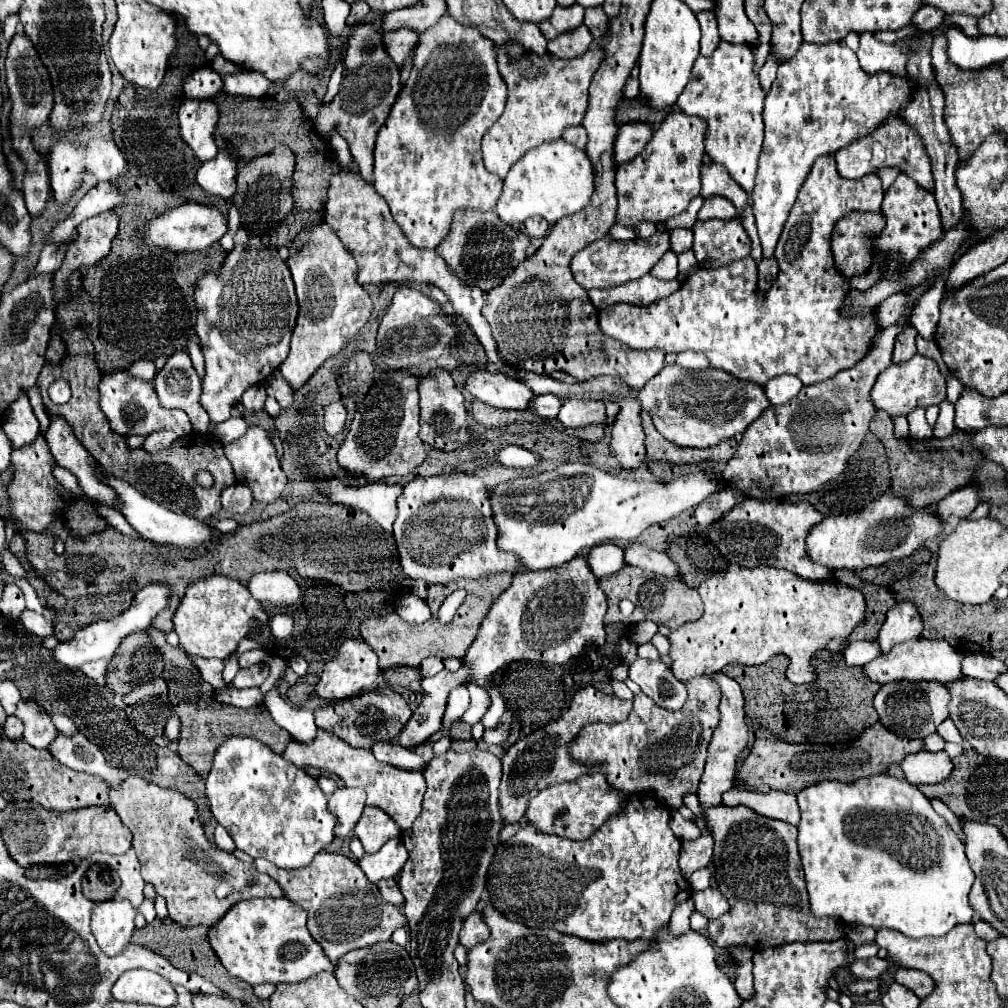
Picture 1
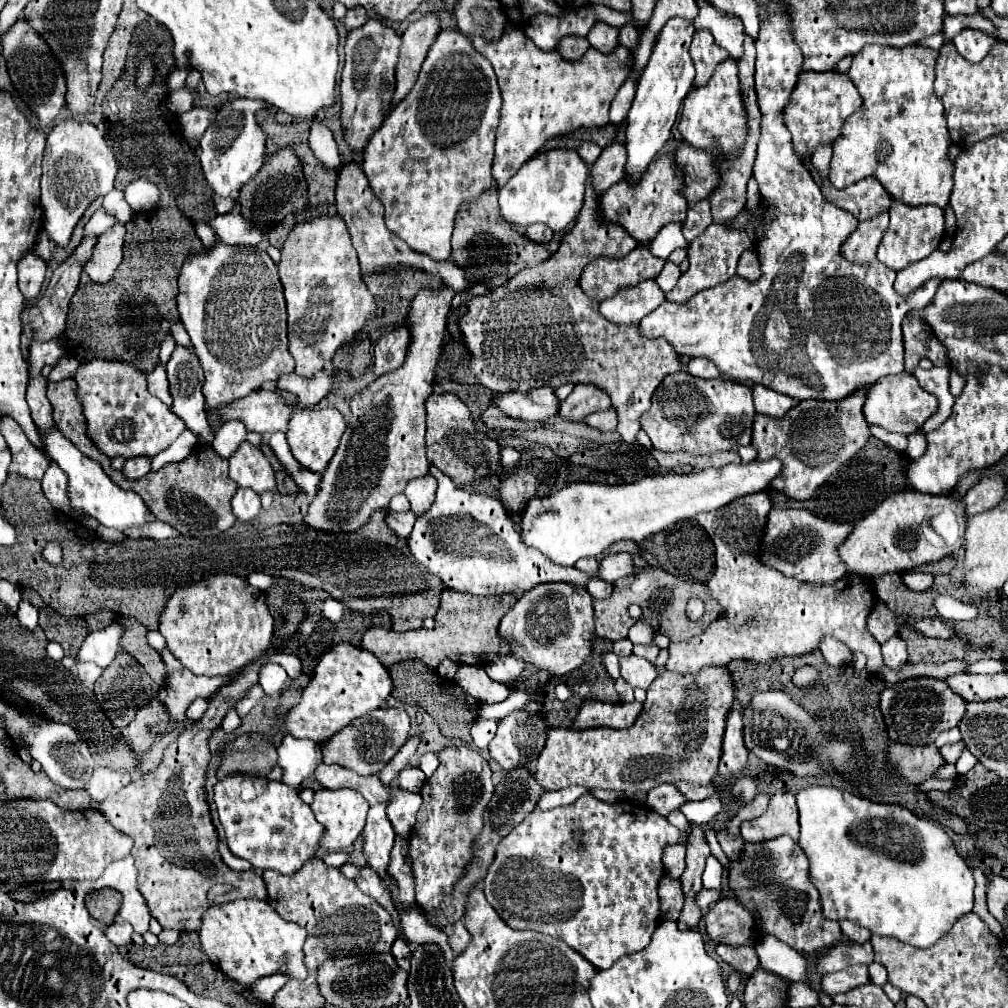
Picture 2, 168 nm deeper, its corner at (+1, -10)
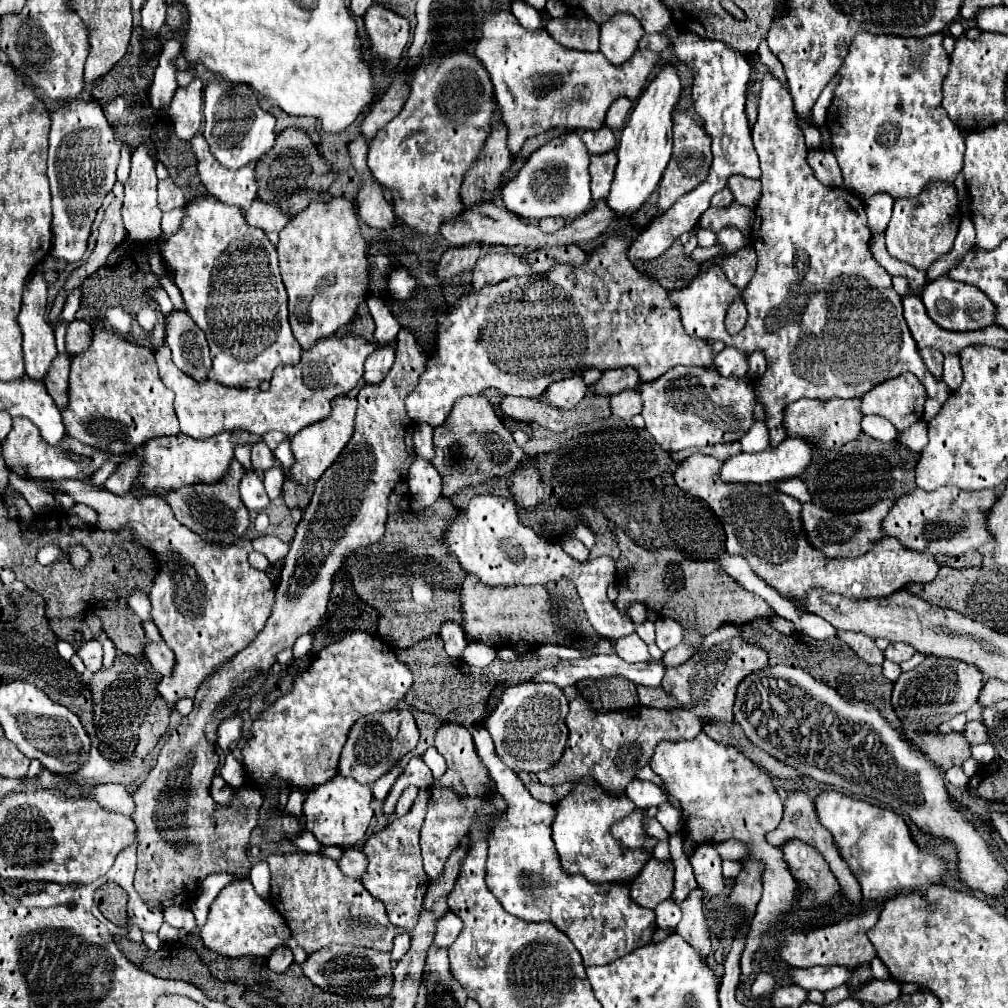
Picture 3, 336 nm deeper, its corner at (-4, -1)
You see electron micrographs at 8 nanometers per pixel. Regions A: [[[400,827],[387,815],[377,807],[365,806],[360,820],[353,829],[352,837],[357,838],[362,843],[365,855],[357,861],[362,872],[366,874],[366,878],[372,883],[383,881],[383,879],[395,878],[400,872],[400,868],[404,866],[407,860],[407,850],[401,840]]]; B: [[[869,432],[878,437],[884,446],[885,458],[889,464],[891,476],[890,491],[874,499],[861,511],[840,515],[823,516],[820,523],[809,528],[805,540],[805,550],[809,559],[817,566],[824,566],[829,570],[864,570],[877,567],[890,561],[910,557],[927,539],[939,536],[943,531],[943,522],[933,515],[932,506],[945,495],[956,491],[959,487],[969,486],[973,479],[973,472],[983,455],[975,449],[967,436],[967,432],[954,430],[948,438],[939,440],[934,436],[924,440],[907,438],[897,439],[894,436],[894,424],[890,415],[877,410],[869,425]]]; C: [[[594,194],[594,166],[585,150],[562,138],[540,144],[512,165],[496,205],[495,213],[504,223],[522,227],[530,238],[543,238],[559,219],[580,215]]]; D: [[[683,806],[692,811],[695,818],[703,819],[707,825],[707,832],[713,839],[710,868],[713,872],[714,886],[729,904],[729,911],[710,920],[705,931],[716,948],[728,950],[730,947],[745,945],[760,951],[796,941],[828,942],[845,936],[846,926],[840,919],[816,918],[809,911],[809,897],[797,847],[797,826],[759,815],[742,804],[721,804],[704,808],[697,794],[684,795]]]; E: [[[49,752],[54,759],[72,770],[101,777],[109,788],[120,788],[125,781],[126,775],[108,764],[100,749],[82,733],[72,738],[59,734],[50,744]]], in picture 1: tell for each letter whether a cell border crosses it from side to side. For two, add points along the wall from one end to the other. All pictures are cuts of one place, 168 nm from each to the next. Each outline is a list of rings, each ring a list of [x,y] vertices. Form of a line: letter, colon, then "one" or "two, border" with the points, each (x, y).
A: two, border (400, 838), (390, 838), (375, 852), (365, 854)
B: two, border (890, 491), (901, 497), (912, 508), (931, 507)
C: two, border (551, 225), (539, 215), (532, 215), (522, 226)
D: one
E: one

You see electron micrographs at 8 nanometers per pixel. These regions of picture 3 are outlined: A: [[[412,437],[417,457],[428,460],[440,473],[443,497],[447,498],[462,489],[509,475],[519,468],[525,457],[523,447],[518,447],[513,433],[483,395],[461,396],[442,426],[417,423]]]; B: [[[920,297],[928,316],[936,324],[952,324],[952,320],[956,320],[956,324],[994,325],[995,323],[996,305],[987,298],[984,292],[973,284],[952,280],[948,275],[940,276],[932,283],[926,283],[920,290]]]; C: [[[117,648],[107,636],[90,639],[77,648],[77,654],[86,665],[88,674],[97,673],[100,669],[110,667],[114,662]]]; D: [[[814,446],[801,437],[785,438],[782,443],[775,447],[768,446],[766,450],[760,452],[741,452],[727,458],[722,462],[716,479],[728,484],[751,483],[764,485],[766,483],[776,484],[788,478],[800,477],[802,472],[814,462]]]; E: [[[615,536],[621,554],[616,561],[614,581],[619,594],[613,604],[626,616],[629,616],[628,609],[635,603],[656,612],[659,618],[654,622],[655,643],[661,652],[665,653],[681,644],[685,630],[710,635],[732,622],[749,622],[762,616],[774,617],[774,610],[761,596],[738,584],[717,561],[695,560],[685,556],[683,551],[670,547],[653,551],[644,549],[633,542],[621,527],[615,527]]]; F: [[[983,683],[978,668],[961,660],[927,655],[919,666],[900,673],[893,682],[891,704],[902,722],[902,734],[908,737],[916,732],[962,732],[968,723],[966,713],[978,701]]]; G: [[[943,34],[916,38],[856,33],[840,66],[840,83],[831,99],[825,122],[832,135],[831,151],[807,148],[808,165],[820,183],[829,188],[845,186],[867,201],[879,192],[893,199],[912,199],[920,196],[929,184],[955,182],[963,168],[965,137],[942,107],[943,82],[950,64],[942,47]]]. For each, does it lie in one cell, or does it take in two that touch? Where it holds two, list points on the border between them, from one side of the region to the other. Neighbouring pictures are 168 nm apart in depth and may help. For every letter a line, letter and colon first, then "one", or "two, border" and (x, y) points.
A: two, border (434, 427), (432, 436), (434, 454), (429, 461)
B: one
C: two, border (100, 637), (99, 641), (102, 646), (104, 665)
D: one
E: two, border (659, 617), (661, 615), (671, 617), (685, 629)
F: two, border (965, 714), (961, 712), (951, 717), (939, 727), (940, 729)
G: two, border (831, 150), (837, 161), (844, 185)

